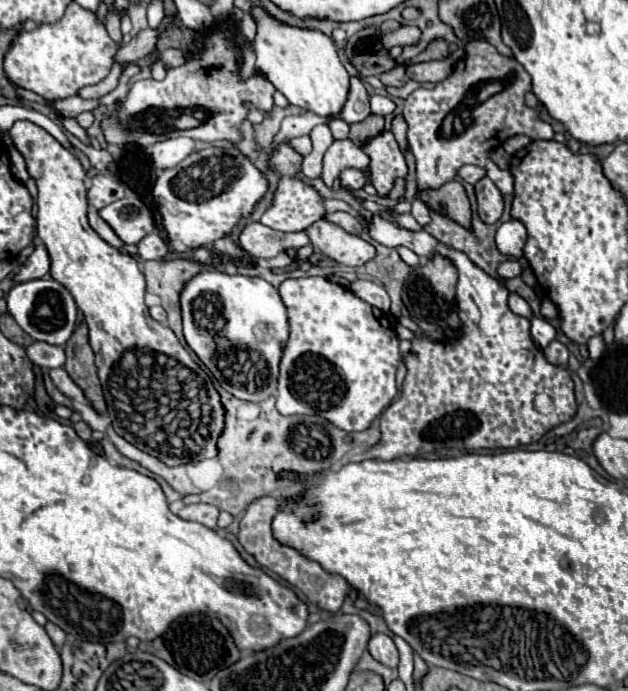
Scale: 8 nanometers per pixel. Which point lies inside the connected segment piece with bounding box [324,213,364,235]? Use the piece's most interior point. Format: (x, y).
(345, 220)

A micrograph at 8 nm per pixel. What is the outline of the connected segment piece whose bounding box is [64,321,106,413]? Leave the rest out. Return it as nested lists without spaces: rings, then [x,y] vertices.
[[[82,321],[70,341],[64,347],[66,351],[66,371],[72,379],[84,389],[86,397],[92,401],[96,411],[104,411],[106,403],[102,397],[102,387],[98,381],[98,369],[94,365],[94,351],[88,343],[88,325]]]

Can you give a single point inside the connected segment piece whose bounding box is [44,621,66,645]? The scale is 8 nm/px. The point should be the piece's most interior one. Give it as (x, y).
(54, 632)

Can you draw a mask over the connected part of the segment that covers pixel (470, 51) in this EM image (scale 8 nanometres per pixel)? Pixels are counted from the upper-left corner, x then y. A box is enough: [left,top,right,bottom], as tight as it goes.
[402,39,554,195]

